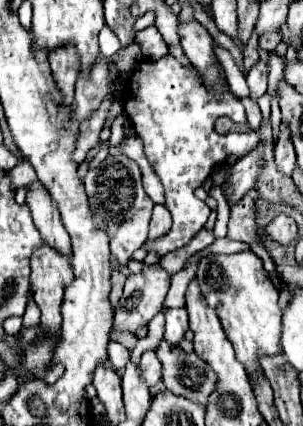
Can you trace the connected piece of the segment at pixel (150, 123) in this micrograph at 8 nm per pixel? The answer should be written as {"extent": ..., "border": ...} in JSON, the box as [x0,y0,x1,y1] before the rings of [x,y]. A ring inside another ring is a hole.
{"extent":[124,54,260,256],"border":[[[172,54],[156,62],[142,62],[132,72],[126,86],[124,112],[144,144],[144,154],[152,170],[158,174],[164,186],[166,208],[174,218],[174,226],[166,236],[146,240],[146,252],[164,256],[172,250],[184,248],[208,220],[210,208],[206,202],[194,196],[194,190],[200,188],[212,170],[226,162],[228,156],[234,154],[240,158],[248,154],[260,138],[256,130],[218,134],[214,130],[214,122],[220,116],[228,116],[236,124],[246,124],[244,106],[236,96],[226,98],[226,102],[218,102],[218,98],[214,98],[214,94],[202,86],[198,72],[194,68],[184,68],[178,60],[174,60]]]}

